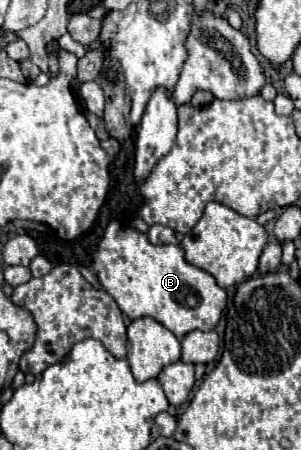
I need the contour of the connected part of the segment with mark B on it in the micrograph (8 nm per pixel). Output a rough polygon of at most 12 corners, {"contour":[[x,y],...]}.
{"contour":[[112,220],[92,270],[130,318],[174,336],[226,306],[180,244]]}

